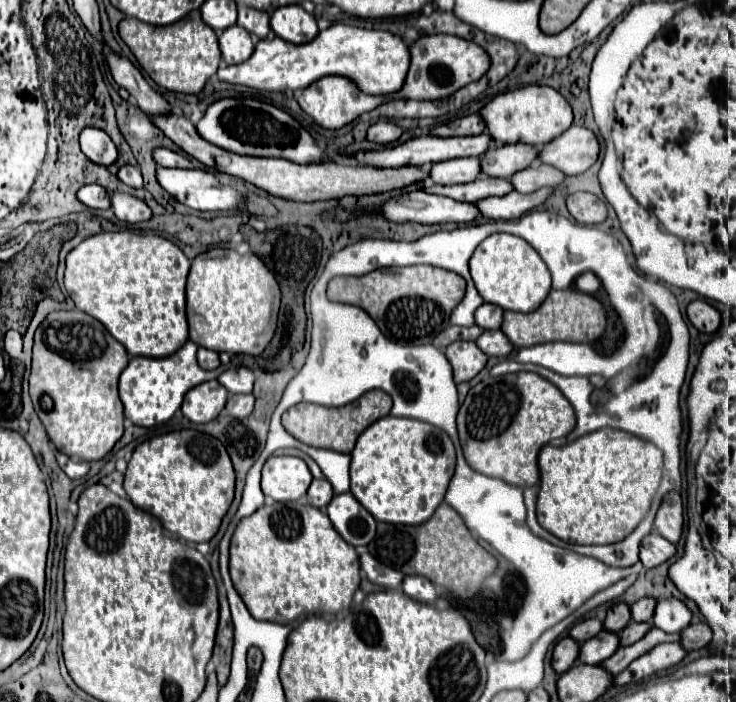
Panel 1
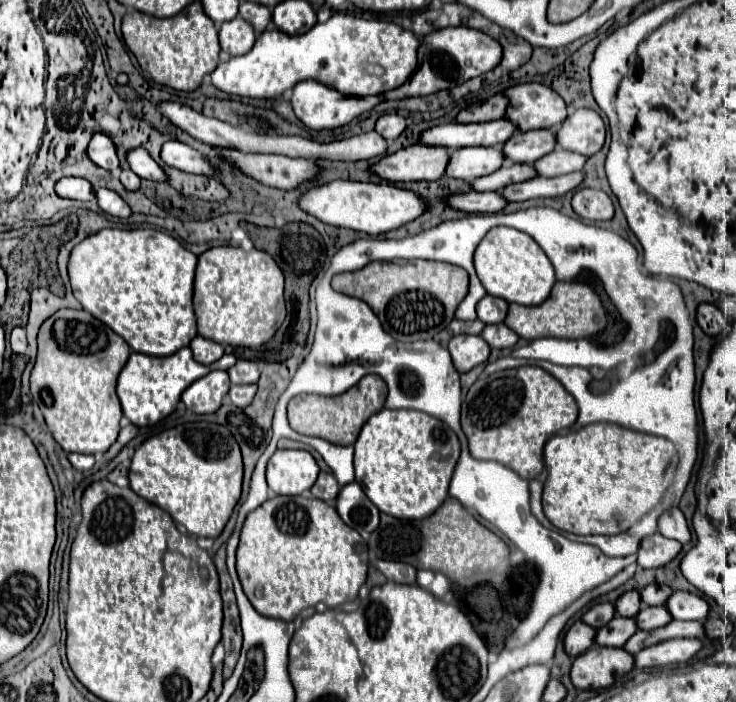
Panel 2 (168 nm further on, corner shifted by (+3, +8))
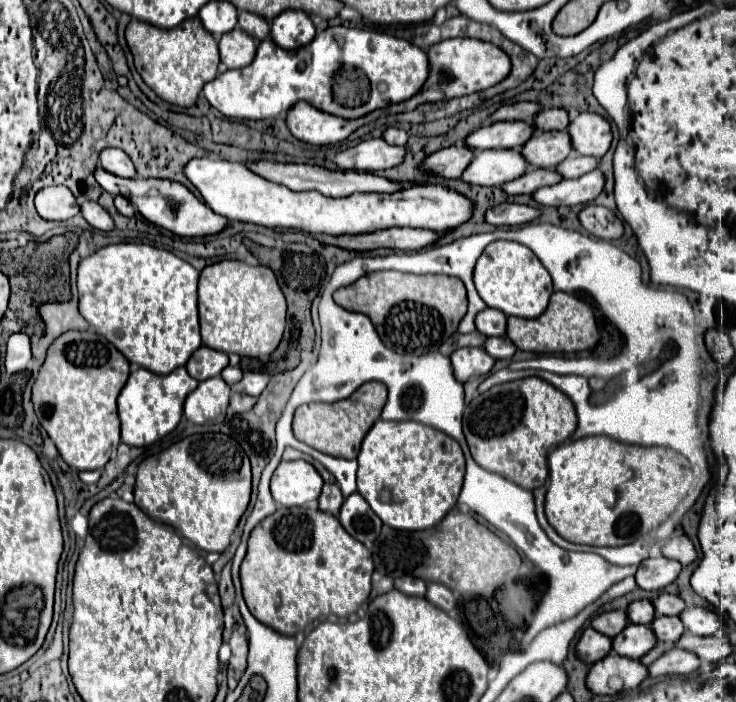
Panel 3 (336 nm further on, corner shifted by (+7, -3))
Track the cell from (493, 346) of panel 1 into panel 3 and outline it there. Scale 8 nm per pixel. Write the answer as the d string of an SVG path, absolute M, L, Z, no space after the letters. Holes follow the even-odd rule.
M502 336L502 338L488 338L486 340L486 352L492 356L492 358L512 358L514 352L516 352L516 346L510 338Z

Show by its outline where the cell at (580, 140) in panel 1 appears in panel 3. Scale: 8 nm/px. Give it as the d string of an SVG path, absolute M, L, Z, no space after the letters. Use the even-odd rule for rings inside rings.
M580 112L570 122L572 146L578 154L602 158L612 144L610 122L594 112Z

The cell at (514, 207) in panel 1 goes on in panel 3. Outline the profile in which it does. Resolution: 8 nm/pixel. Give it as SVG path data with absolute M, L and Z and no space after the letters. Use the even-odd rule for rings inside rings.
M592 170L574 180L562 180L554 186L540 188L534 192L534 200L542 206L576 206L590 204L604 190L604 174L602 170Z

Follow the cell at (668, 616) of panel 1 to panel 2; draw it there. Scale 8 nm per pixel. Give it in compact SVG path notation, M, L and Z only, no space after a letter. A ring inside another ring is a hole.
M674 591L666 601L666 609L670 609L670 615L674 619L704 621L710 607L700 595L694 595L688 591Z

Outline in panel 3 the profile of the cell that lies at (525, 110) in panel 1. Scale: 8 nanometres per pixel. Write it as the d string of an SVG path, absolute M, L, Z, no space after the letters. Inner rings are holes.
M546 108L546 110L536 114L534 124L536 124L536 128L544 128L544 130L566 130L570 120L568 120L566 110L562 110L562 108Z

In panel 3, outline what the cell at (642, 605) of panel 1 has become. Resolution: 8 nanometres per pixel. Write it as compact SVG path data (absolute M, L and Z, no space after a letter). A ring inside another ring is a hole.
M664 592L654 600L654 608L658 616L678 616L686 608L686 604L682 598Z

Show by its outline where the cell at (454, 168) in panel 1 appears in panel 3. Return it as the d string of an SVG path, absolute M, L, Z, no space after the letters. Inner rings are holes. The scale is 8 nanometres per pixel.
M494 148L480 150L474 154L474 160L464 170L462 180L478 186L502 186L518 176L522 176L528 168L522 152Z

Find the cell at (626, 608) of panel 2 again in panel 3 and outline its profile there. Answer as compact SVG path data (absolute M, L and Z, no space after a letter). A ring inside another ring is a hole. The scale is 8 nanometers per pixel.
M650 600L632 602L628 608L628 618L634 624L652 624L654 620L654 606Z

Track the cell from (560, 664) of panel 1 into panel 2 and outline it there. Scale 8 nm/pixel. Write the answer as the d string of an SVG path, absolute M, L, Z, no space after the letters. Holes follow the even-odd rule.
M576 621L564 635L564 651L568 657L576 659L580 653L584 653L592 643L594 643L596 629L590 629L582 621Z

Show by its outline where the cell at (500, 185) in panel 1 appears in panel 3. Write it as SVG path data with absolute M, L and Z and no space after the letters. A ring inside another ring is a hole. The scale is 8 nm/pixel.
M530 168L526 174L522 174L516 180L510 180L502 186L506 194L534 194L542 186L552 186L560 182L562 176L556 170L546 168Z

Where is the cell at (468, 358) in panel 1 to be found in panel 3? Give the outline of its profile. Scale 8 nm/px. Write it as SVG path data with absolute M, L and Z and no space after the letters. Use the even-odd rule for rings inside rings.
M460 348L452 356L452 368L458 382L468 382L472 376L484 376L492 370L494 358L482 348Z

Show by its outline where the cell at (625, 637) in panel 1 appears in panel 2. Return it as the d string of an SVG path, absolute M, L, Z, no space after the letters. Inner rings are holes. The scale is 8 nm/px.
M642 607L634 619L638 619L638 629L658 629L672 621L666 607Z

